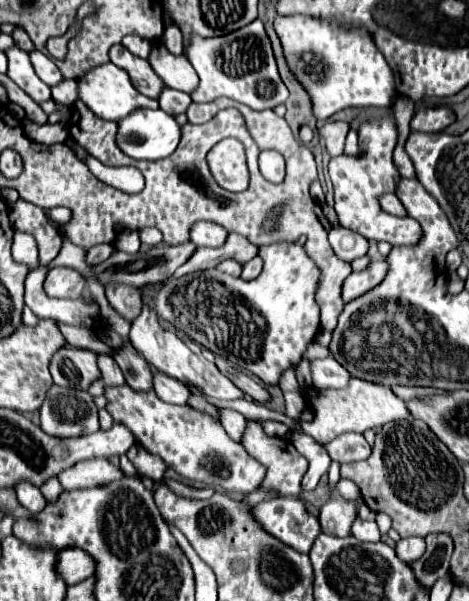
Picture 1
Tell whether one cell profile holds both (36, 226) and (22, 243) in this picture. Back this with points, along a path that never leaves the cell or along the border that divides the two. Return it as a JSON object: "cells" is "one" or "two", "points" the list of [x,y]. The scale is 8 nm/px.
{"cells":"two","points":[[14,231],[31,234],[31,236],[35,238],[37,246],[39,248],[39,262],[41,263],[41,265]]}

